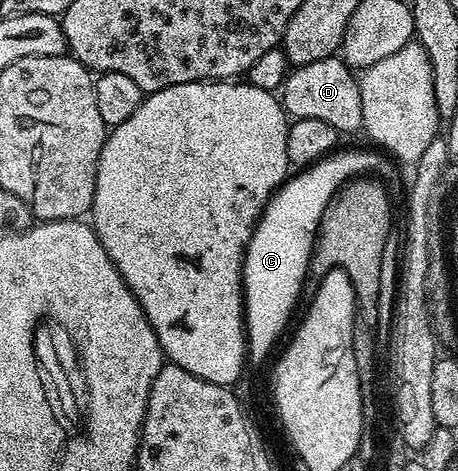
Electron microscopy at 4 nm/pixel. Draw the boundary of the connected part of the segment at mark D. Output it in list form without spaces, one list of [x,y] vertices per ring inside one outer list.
[[[338,55],[292,67],[281,89],[281,103],[288,117],[317,118],[329,122],[340,134],[359,132],[363,126],[361,94],[356,73]]]

